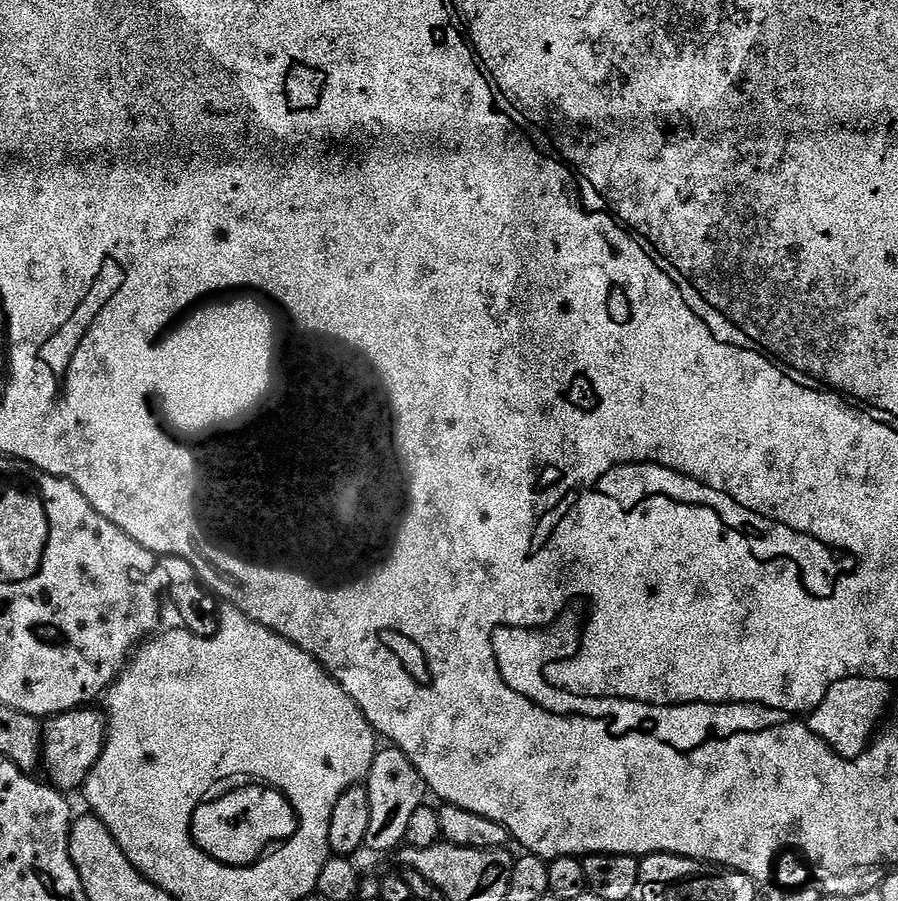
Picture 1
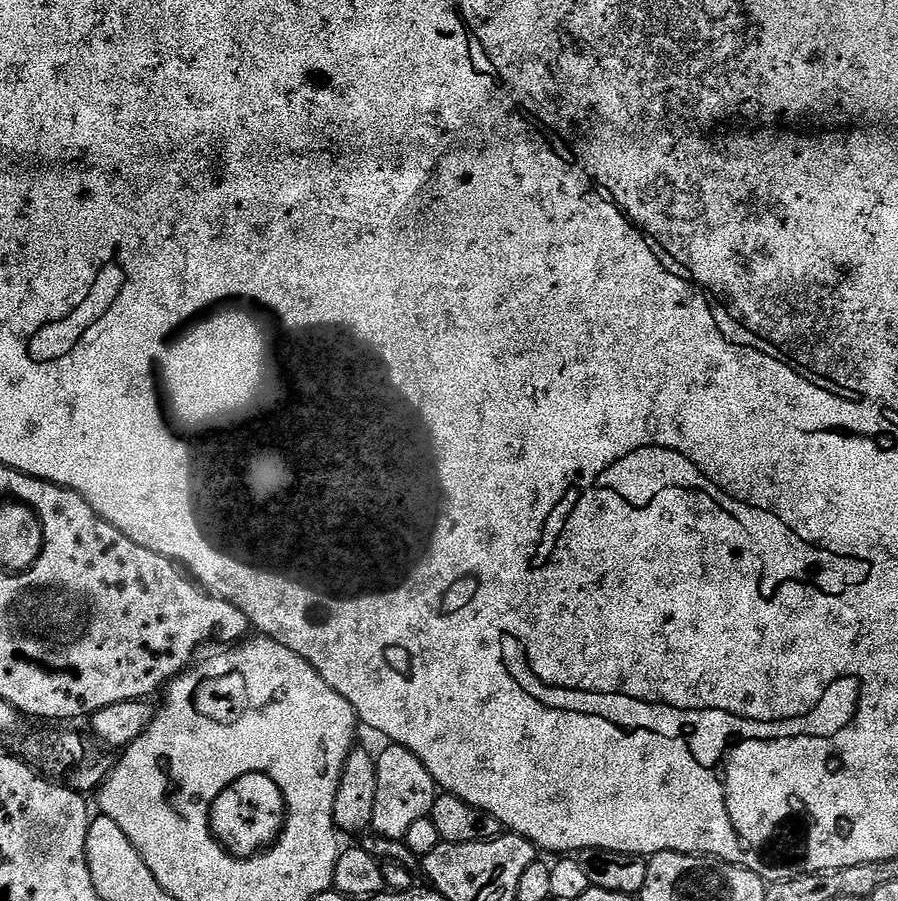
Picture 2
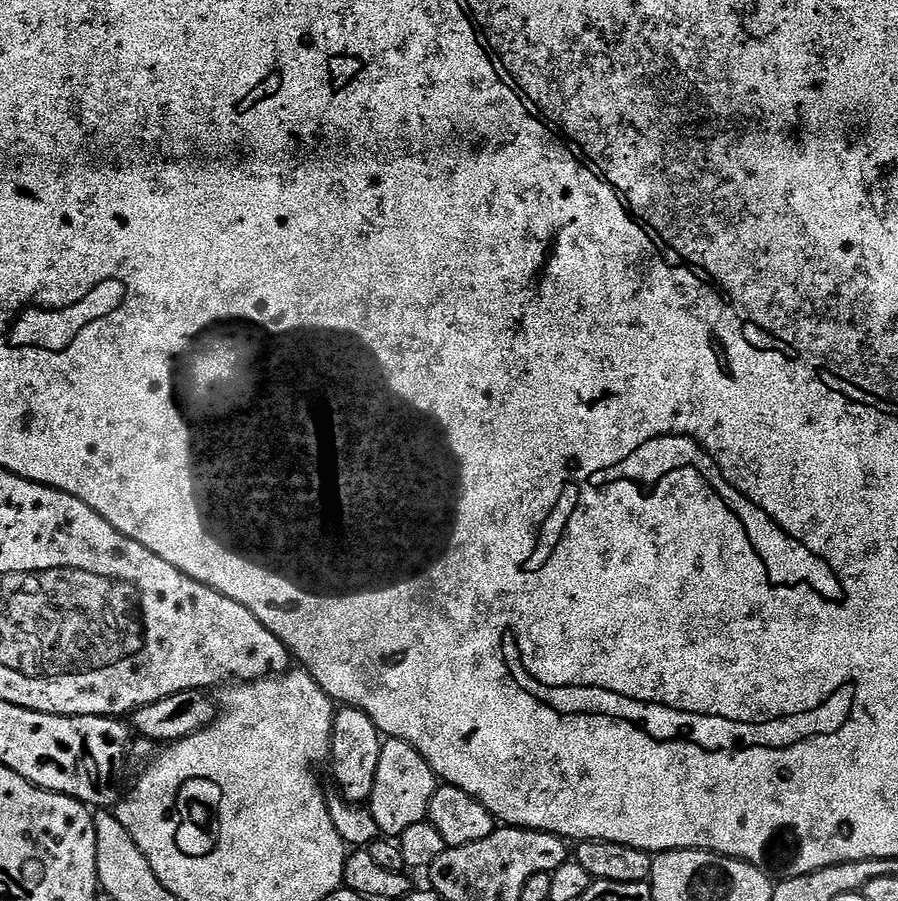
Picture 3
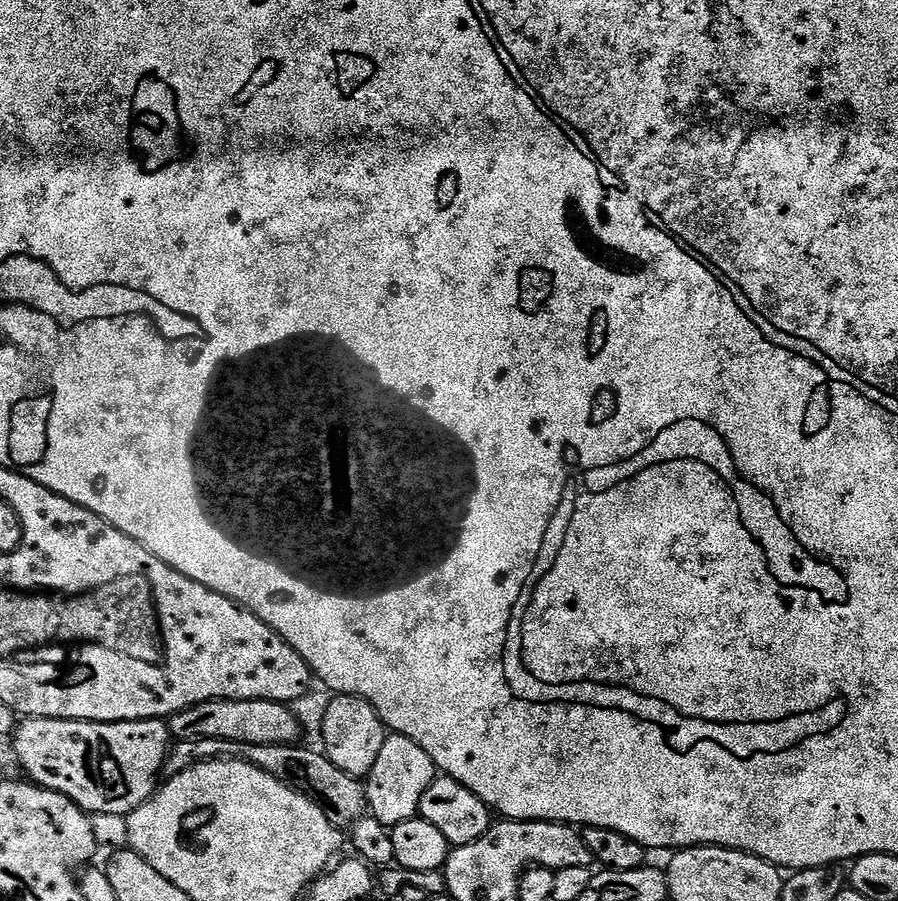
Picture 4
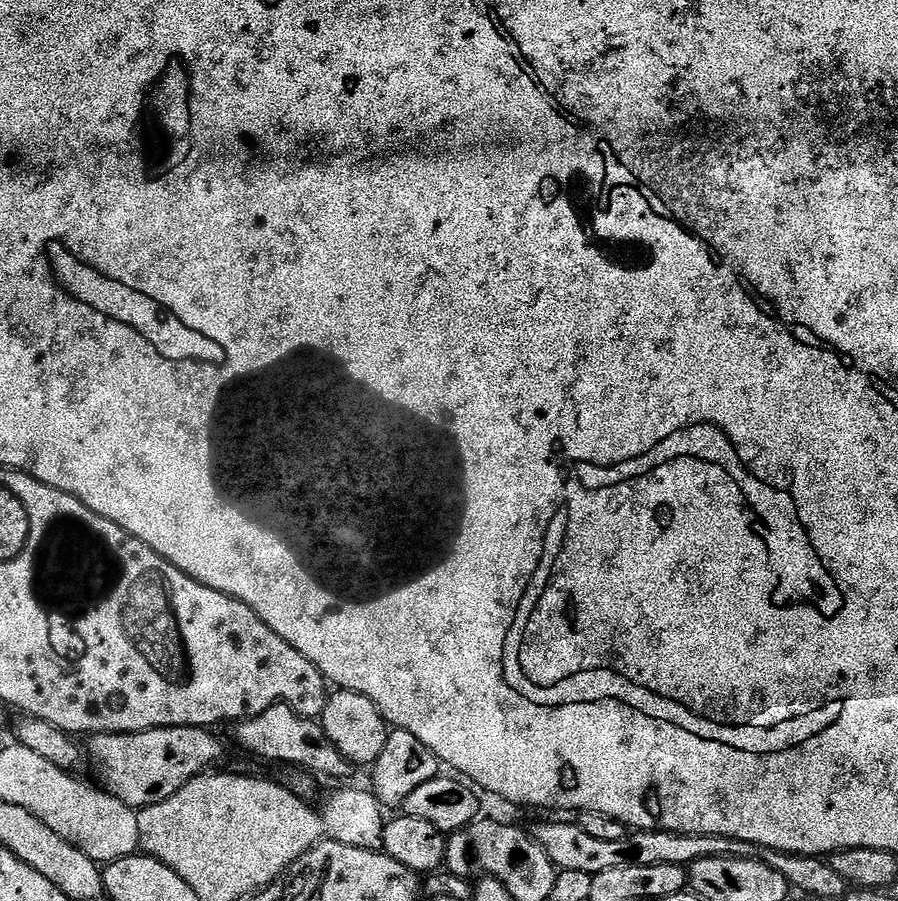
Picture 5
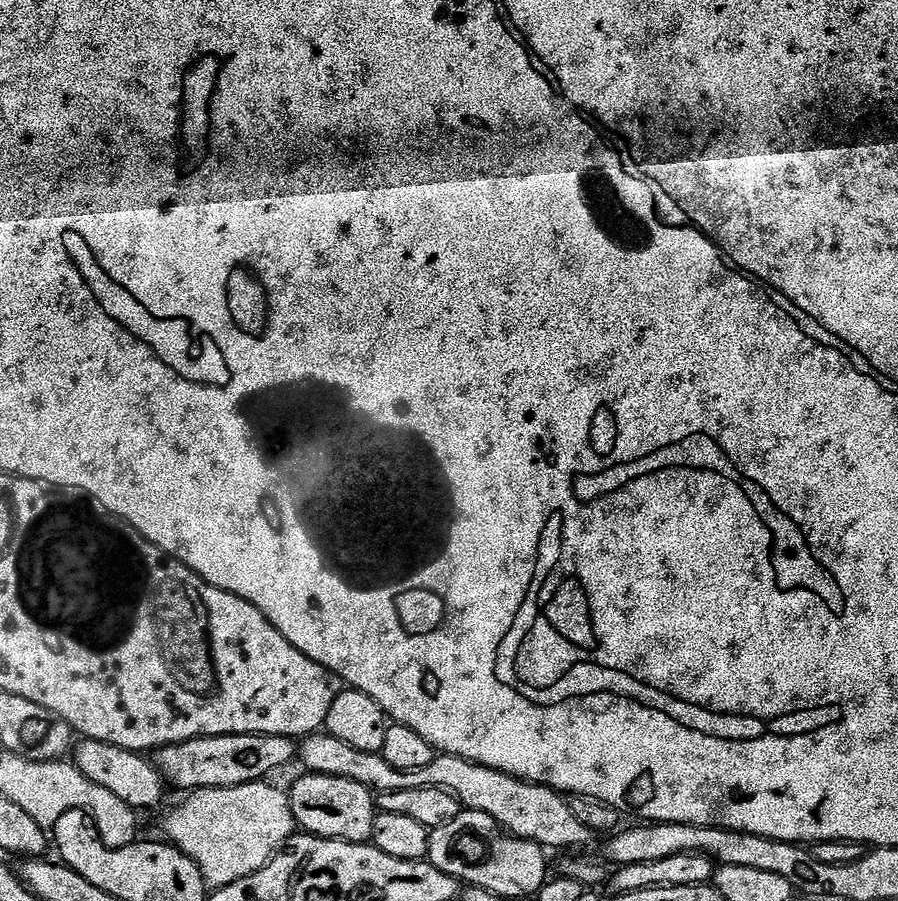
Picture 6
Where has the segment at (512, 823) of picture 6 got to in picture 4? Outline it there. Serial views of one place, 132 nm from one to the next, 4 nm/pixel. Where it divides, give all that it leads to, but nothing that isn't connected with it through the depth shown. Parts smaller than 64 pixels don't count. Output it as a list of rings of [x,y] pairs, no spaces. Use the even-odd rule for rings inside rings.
[[[207,700],[174,714],[167,726],[177,741],[224,739],[232,743],[295,745],[300,740],[300,720],[292,710],[273,700]]]

